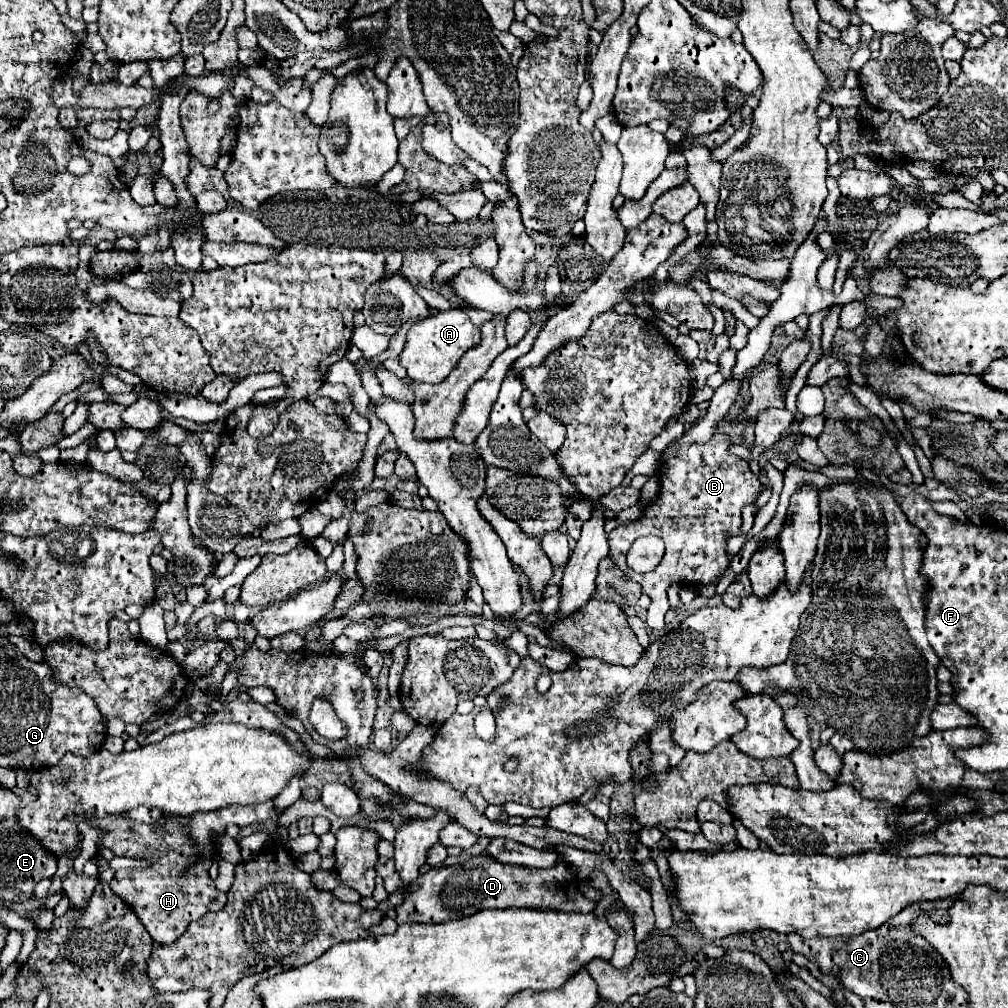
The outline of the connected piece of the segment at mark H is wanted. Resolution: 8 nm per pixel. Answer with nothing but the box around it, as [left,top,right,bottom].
[88,801,274,945]

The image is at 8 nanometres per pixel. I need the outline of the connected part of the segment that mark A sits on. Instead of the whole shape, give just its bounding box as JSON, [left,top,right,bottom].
[400,309,480,383]

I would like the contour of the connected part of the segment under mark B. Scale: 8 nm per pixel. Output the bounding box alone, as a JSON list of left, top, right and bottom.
[610,431,762,635]

